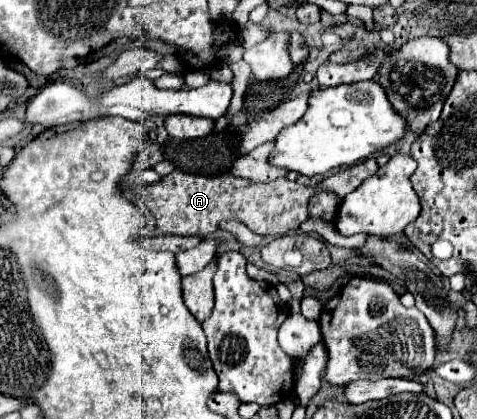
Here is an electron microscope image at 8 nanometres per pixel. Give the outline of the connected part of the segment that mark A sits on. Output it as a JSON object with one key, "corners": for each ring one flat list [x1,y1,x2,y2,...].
{"corners":[[374,158,364,160,362,164,354,164,344,168,316,186,302,186,298,182,290,182,288,178,278,178,268,184,254,184,252,180,242,180,232,176,230,172,220,176,200,176,188,174,182,170,174,170,172,174,160,178,156,184,144,184,136,188,138,200,152,212,156,218,156,228,162,234,178,234,178,236,196,236,208,238,218,230,222,220,240,220,252,232,264,236,284,236,290,230,296,230,304,220,308,220,308,200,320,192,322,188,336,192,340,198,356,190,366,178,376,174,378,164]]}

